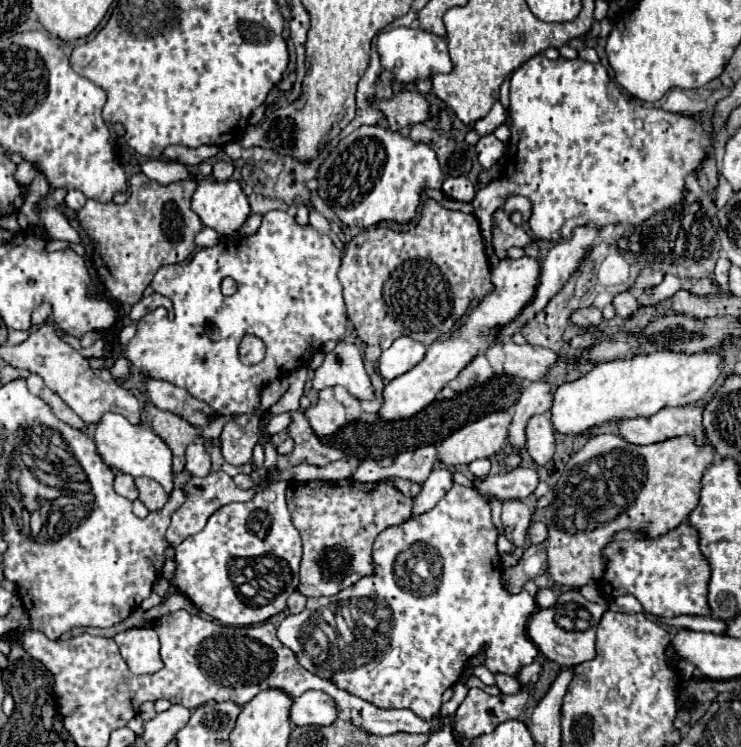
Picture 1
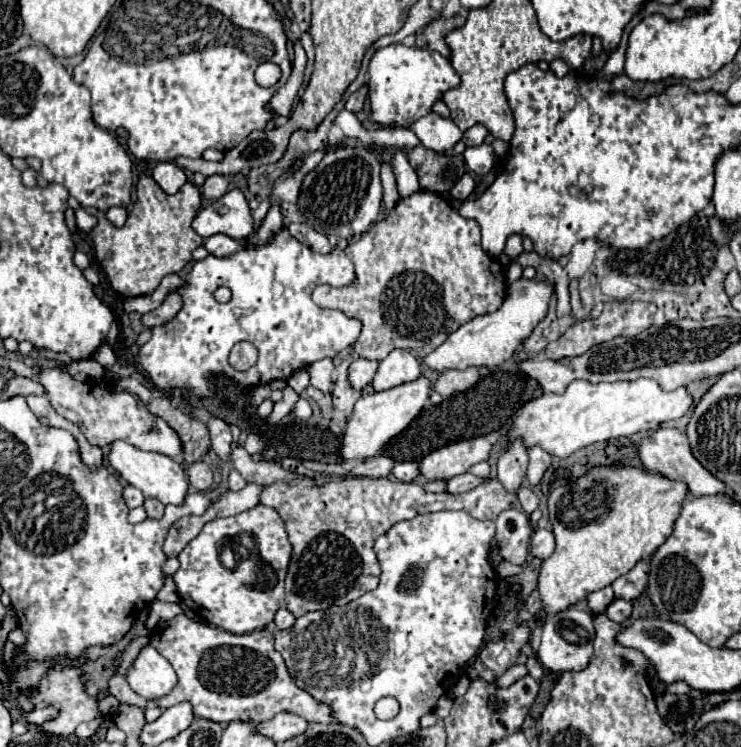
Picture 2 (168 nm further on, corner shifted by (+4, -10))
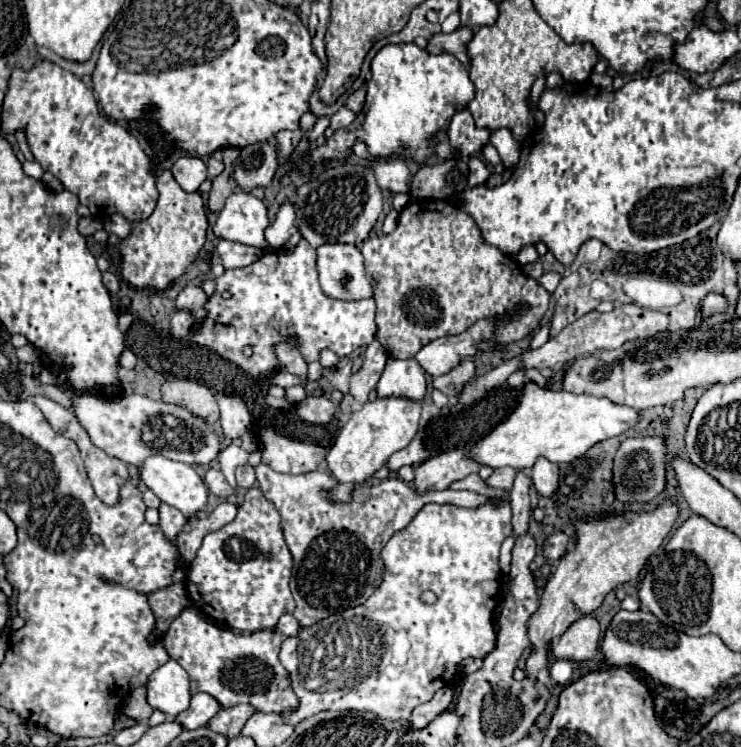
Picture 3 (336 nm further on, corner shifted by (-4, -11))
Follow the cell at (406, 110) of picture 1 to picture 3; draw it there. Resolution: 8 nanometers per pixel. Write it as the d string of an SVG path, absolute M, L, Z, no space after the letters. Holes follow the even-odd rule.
M358 88L356 92L352 92L350 94L350 98L348 98L348 102L346 102L346 108L350 108L352 112L362 112L362 108L364 108L364 100L366 100L366 88Z

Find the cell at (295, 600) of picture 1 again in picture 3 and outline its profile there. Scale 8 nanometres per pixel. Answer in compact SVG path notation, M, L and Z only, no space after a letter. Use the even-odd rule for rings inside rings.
M284 614L284 616L278 620L276 628L278 628L284 636L296 636L298 630L300 630L300 624L298 624L298 620L296 620L292 614Z

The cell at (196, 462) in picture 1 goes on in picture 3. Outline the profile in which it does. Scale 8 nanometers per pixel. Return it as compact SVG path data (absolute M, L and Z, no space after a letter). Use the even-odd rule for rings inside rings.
M208 468L206 470L206 476L204 476L204 482L208 486L208 490L220 498L226 498L230 494L234 494L234 490L228 486L228 482L224 480L224 474L216 468Z

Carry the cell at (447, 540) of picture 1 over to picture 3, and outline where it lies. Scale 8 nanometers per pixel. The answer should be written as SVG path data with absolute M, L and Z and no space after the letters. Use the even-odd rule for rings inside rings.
M426 504L414 520L404 530L396 532L384 546L384 582L362 606L336 612L320 620L320 624L302 628L296 636L284 640L280 660L290 672L292 688L300 700L300 708L286 714L284 720L296 726L322 710L356 710L372 712L382 720L410 722L412 708L432 700L440 688L448 686L458 674L462 660L490 654L496 646L492 610L500 586L498 552L504 538L512 536L510 520L510 504L498 508L486 504L474 510L448 504ZM426 590L432 590L438 596L434 604L422 602L420 596Z

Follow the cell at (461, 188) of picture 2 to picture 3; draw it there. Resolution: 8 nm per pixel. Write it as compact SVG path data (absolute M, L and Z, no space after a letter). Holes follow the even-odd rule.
M478 156L470 158L470 176L468 176L468 188L474 188L474 186L480 186L486 182L486 178L490 176L490 170L486 168L486 162Z

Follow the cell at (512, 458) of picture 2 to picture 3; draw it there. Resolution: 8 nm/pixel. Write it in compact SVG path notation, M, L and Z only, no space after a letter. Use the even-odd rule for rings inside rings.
M518 470L514 486L510 488L510 506L512 506L512 526L514 534L524 534L530 522L530 496L528 490L532 486L532 478L526 476L524 470Z

